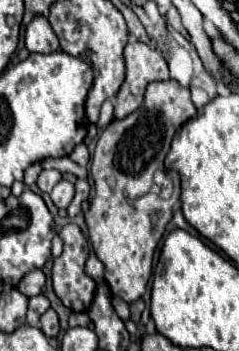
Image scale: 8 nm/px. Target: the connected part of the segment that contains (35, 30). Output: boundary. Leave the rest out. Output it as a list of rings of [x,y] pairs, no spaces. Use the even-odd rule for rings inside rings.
[[[45,16],[33,18],[31,24],[25,30],[25,48],[29,52],[41,52],[41,54],[51,54],[59,50],[59,40]]]

